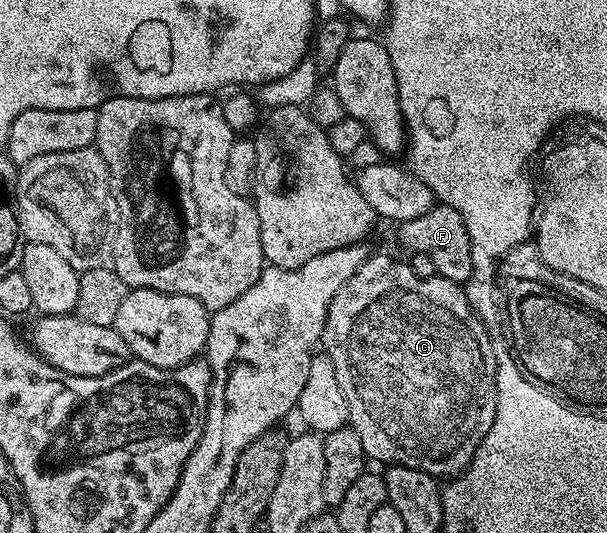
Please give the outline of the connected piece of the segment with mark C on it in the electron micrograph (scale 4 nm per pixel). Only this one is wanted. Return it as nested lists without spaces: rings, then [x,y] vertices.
[[[372,254],[359,266],[357,273],[353,273],[353,277],[349,277],[349,281],[341,285],[337,297],[333,297],[323,326],[321,347],[337,369],[337,385],[341,385],[341,393],[345,393],[345,401],[349,405],[351,414],[349,425],[355,430],[357,437],[361,437],[361,445],[365,449],[368,460],[376,459],[377,462],[383,463],[382,465],[417,469],[436,477],[442,475],[454,477],[466,471],[485,433],[489,433],[493,425],[493,417],[497,413],[499,402],[495,384],[497,361],[493,353],[493,341],[475,310],[469,305],[466,290],[460,284],[442,279],[437,274],[431,279],[419,279],[417,273],[413,273],[413,269],[406,262],[398,263],[387,255]]]

